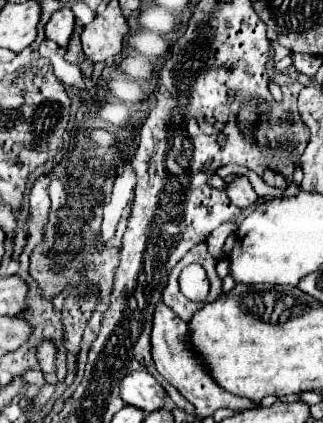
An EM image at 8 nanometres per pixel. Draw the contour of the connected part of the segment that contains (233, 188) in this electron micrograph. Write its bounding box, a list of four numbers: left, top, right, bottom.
[227,174,257,208]

